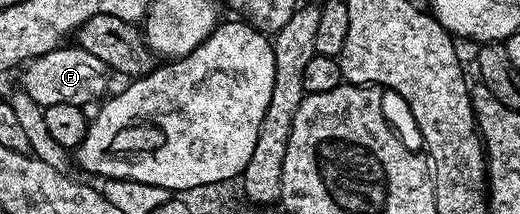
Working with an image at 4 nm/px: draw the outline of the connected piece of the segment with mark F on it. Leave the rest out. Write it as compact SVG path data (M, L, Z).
M68 47L51 48L46 54L29 60L23 65L22 91L30 98L34 98L34 102L38 102L43 109L55 104L78 104L81 106L91 104L99 101L109 91L109 89L107 90L109 73L106 71L104 63L98 58L94 58L94 54L90 54L85 48Z

